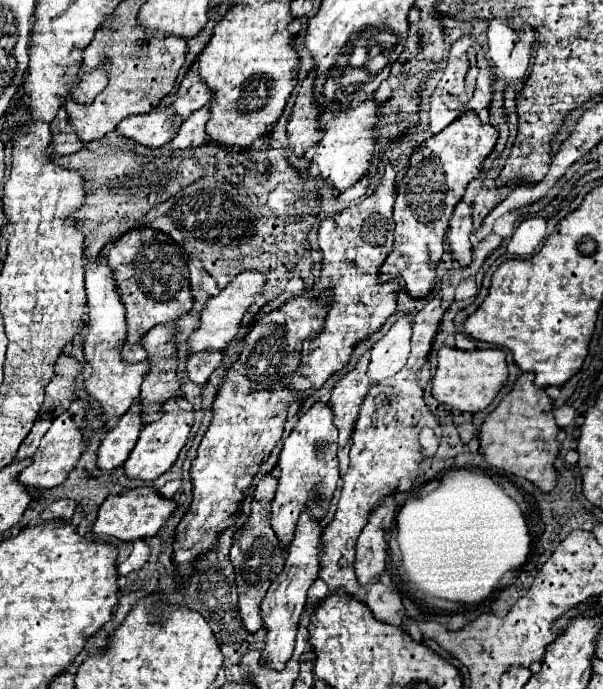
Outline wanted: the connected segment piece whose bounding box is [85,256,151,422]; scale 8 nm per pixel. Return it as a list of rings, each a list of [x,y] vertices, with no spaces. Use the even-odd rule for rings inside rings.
[[[97,256],[89,262],[89,272],[85,276],[85,288],[87,288],[87,314],[89,314],[89,320],[87,320],[89,332],[85,336],[85,358],[93,368],[93,376],[85,380],[85,390],[103,408],[103,414],[99,416],[99,420],[115,422],[139,398],[141,382],[151,372],[151,364],[149,362],[129,364],[121,358],[121,348],[127,338],[125,306],[119,296],[119,288],[115,284],[113,270],[111,270],[107,258]]]

